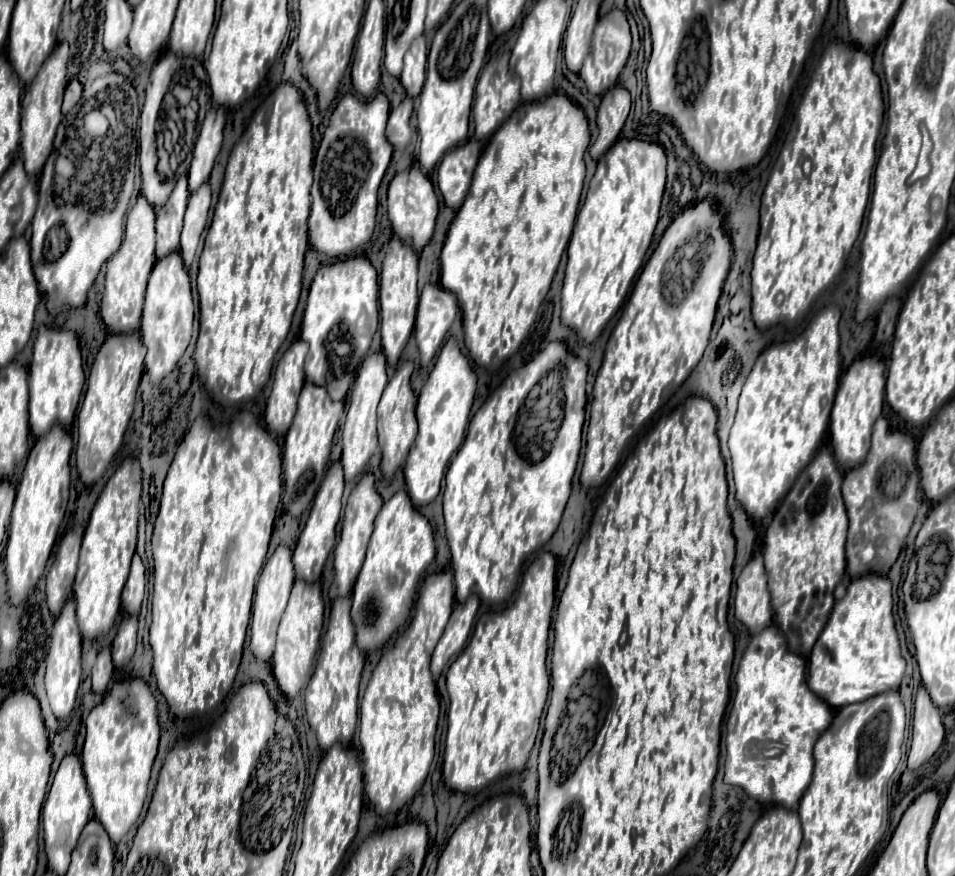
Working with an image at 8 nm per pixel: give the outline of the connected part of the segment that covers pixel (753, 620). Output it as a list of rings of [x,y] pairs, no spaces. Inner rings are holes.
[[[754,554],[736,580],[736,598],[734,598],[736,618],[752,634],[760,632],[766,624],[772,622],[772,606],[766,580],[768,576],[764,570],[762,554]]]

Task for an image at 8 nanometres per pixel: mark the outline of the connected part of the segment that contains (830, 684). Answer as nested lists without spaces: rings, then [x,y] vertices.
[[[864,574],[846,586],[846,596],[834,604],[832,614],[818,636],[808,662],[808,684],[830,706],[862,702],[886,690],[896,690],[906,662],[900,654],[892,618],[892,584],[886,576]]]

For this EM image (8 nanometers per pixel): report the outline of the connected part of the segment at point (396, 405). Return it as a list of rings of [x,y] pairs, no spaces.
[[[400,360],[396,366],[394,376],[388,380],[384,394],[378,404],[378,436],[380,436],[380,448],[382,448],[382,472],[384,476],[392,476],[396,468],[404,466],[406,452],[414,444],[414,436],[418,432],[416,424],[416,396],[410,388],[410,376],[412,376],[412,362]]]

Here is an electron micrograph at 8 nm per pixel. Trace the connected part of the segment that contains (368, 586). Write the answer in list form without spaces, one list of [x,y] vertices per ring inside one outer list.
[[[406,490],[396,492],[376,516],[366,560],[352,590],[352,622],[356,626],[358,648],[368,652],[382,646],[408,622],[416,590],[426,574],[426,568],[434,560],[434,554],[436,544],[430,522],[414,510]]]

